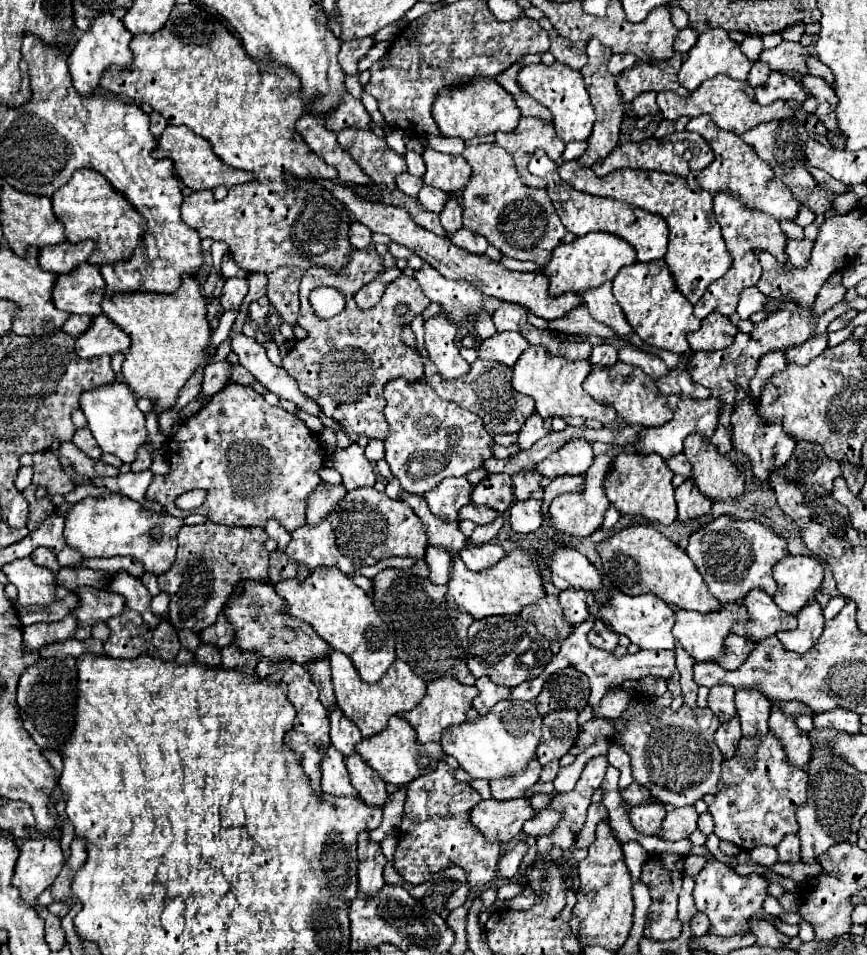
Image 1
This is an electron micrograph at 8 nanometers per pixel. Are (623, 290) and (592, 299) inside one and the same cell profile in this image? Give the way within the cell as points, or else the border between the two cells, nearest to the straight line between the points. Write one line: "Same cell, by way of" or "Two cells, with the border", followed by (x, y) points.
Two cells, with the border (612, 283), (614, 298), (616, 298), (616, 302), (618, 302), (622, 312), (624, 312), (626, 320), (634, 329), (634, 333)

